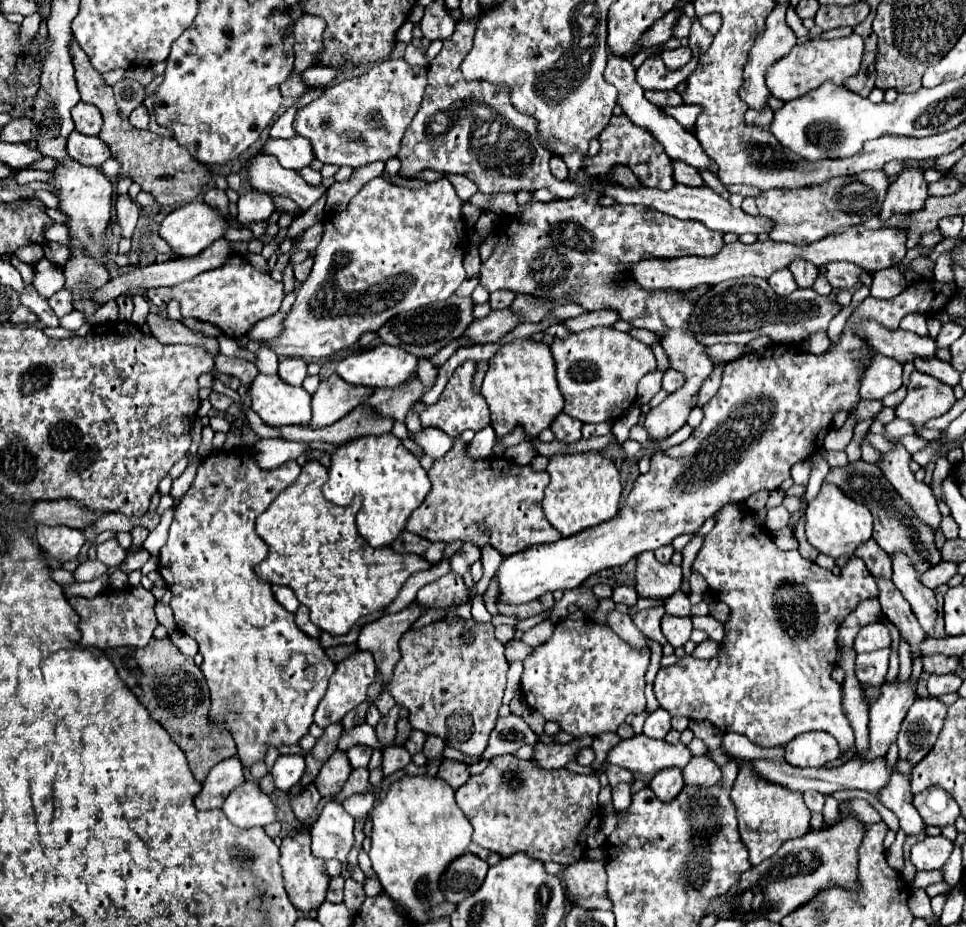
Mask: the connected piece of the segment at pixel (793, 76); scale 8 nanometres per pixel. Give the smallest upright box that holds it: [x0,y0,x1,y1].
[766,34,864,102]

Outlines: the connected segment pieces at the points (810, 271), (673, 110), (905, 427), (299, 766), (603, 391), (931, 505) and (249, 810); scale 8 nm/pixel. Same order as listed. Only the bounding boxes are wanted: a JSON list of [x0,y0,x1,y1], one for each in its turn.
[[790,260,818,288],[660,104,702,128],[886,418,914,436],[272,756,306,792],[550,328,656,422],[880,442,942,532],[222,782,276,828]]

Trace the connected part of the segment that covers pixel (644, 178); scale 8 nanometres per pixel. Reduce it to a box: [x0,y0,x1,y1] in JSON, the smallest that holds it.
[582,114,676,190]

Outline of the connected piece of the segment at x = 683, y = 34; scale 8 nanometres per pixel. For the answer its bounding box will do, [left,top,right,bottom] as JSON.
[674,16,692,40]

